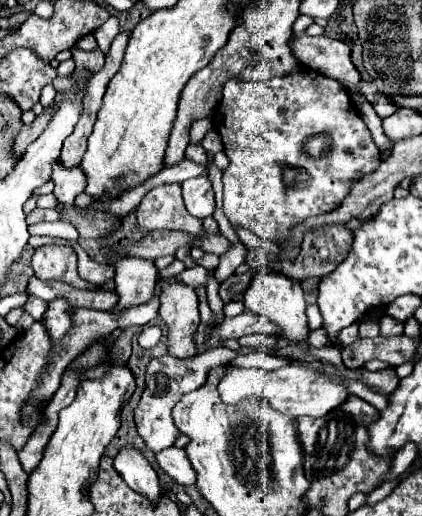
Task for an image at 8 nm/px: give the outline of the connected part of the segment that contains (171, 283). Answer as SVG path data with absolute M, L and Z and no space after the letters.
M162 277L160 279L160 309L158 309L158 317L170 329L170 333L168 333L168 349L170 349L170 355L176 355L180 359L196 355L196 347L194 347L194 341L192 341L192 337L196 333L196 327L200 325L196 289L190 287L190 285L184 285L176 277Z

